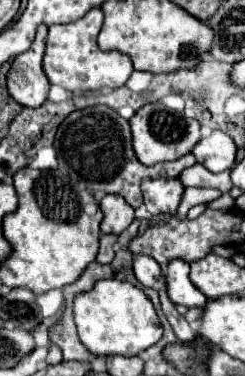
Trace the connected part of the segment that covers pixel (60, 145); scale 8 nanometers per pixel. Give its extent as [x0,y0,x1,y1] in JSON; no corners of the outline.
[54,106,196,208]

